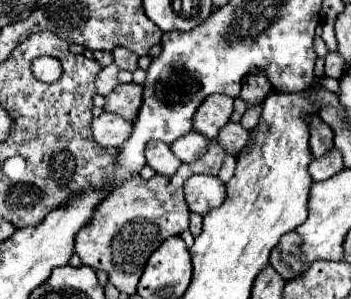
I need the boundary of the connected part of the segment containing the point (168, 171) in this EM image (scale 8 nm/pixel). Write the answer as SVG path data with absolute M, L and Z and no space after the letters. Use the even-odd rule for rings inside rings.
M149 141L145 147L145 157L147 157L147 165L151 169L155 169L159 175L167 175L167 177L171 177L181 165L181 159L177 159L173 155L171 147L161 141Z

